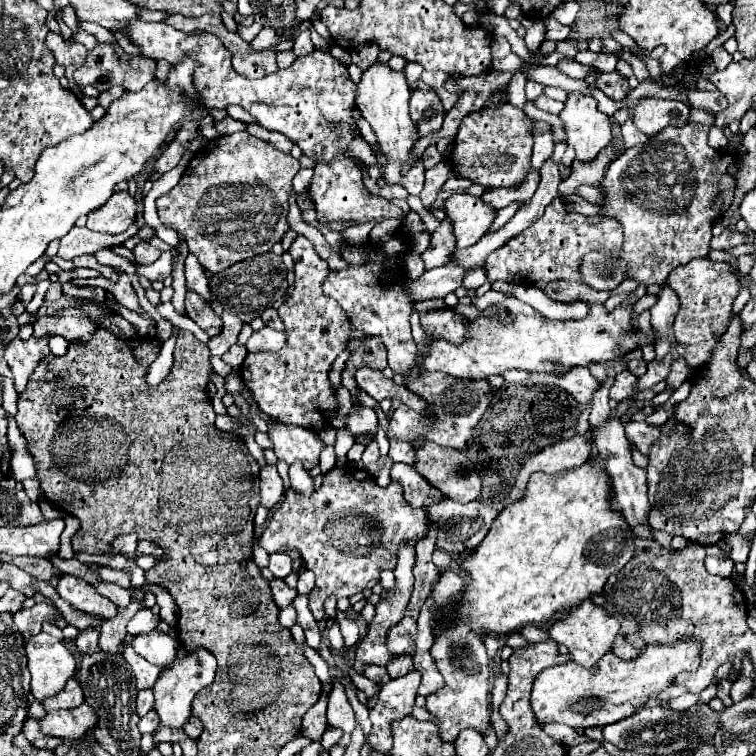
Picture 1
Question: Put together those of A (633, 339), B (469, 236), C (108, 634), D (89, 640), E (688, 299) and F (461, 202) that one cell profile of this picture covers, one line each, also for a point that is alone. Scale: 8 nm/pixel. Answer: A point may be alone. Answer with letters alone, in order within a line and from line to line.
A
B F
C
D
E

